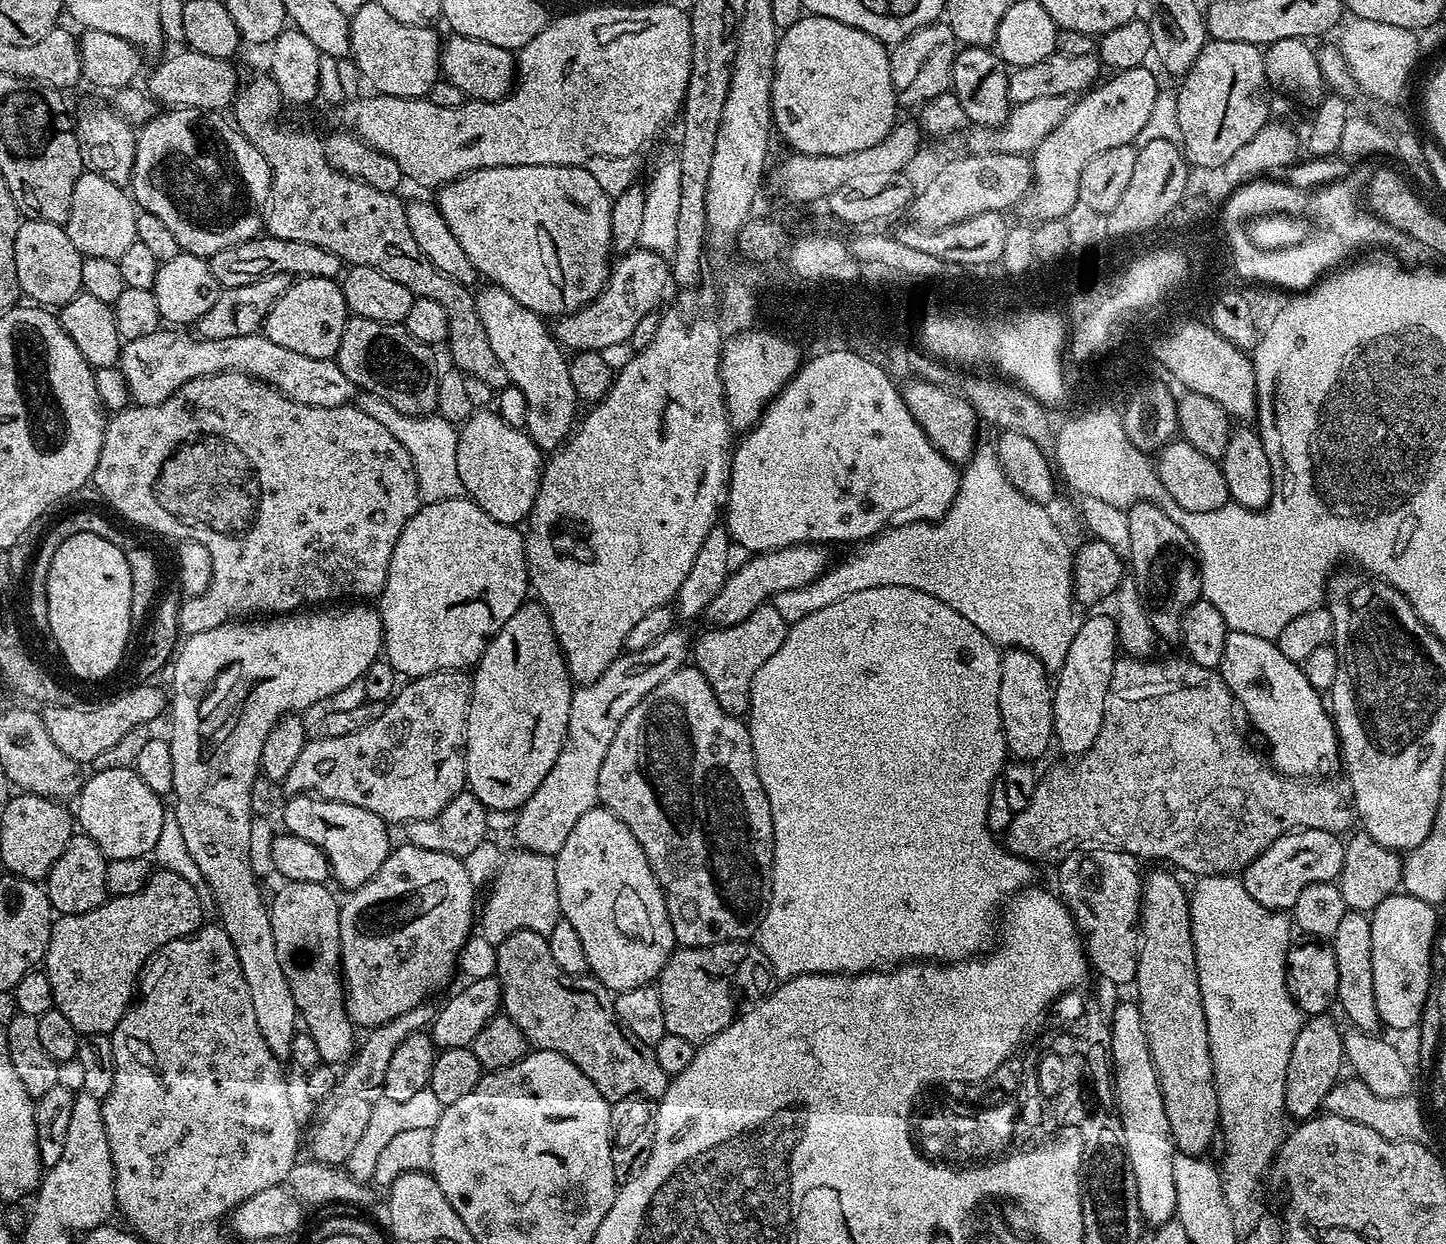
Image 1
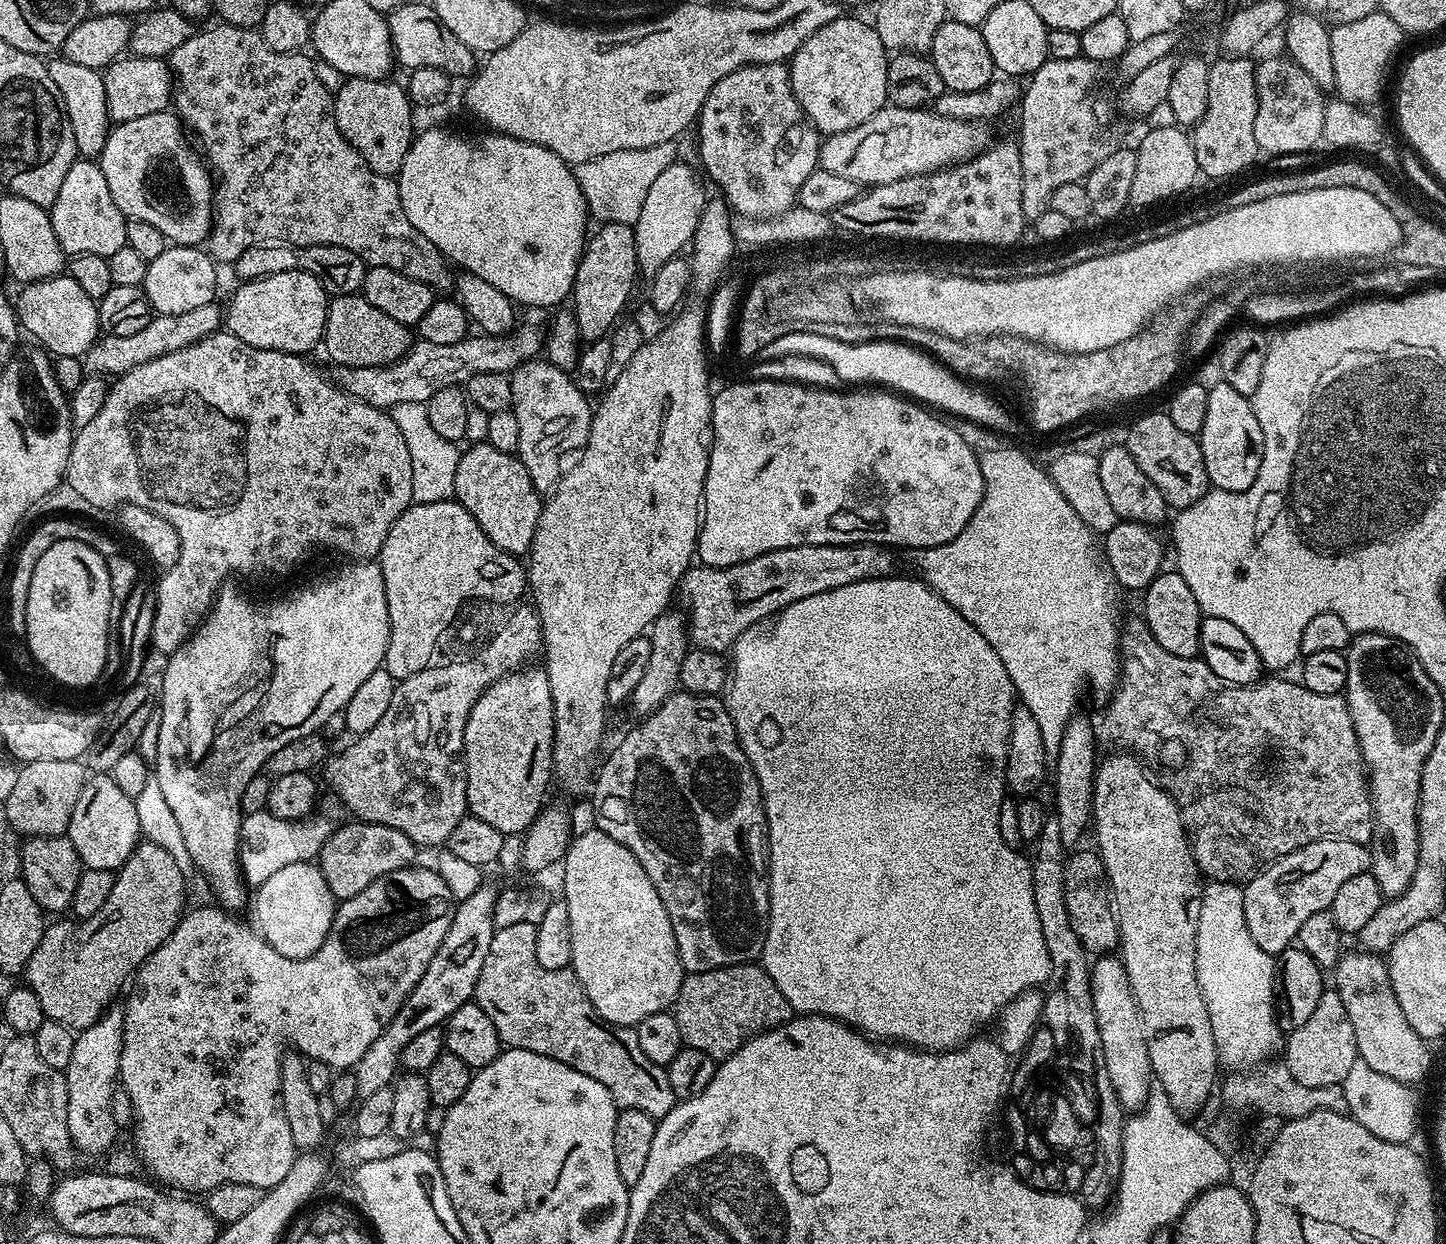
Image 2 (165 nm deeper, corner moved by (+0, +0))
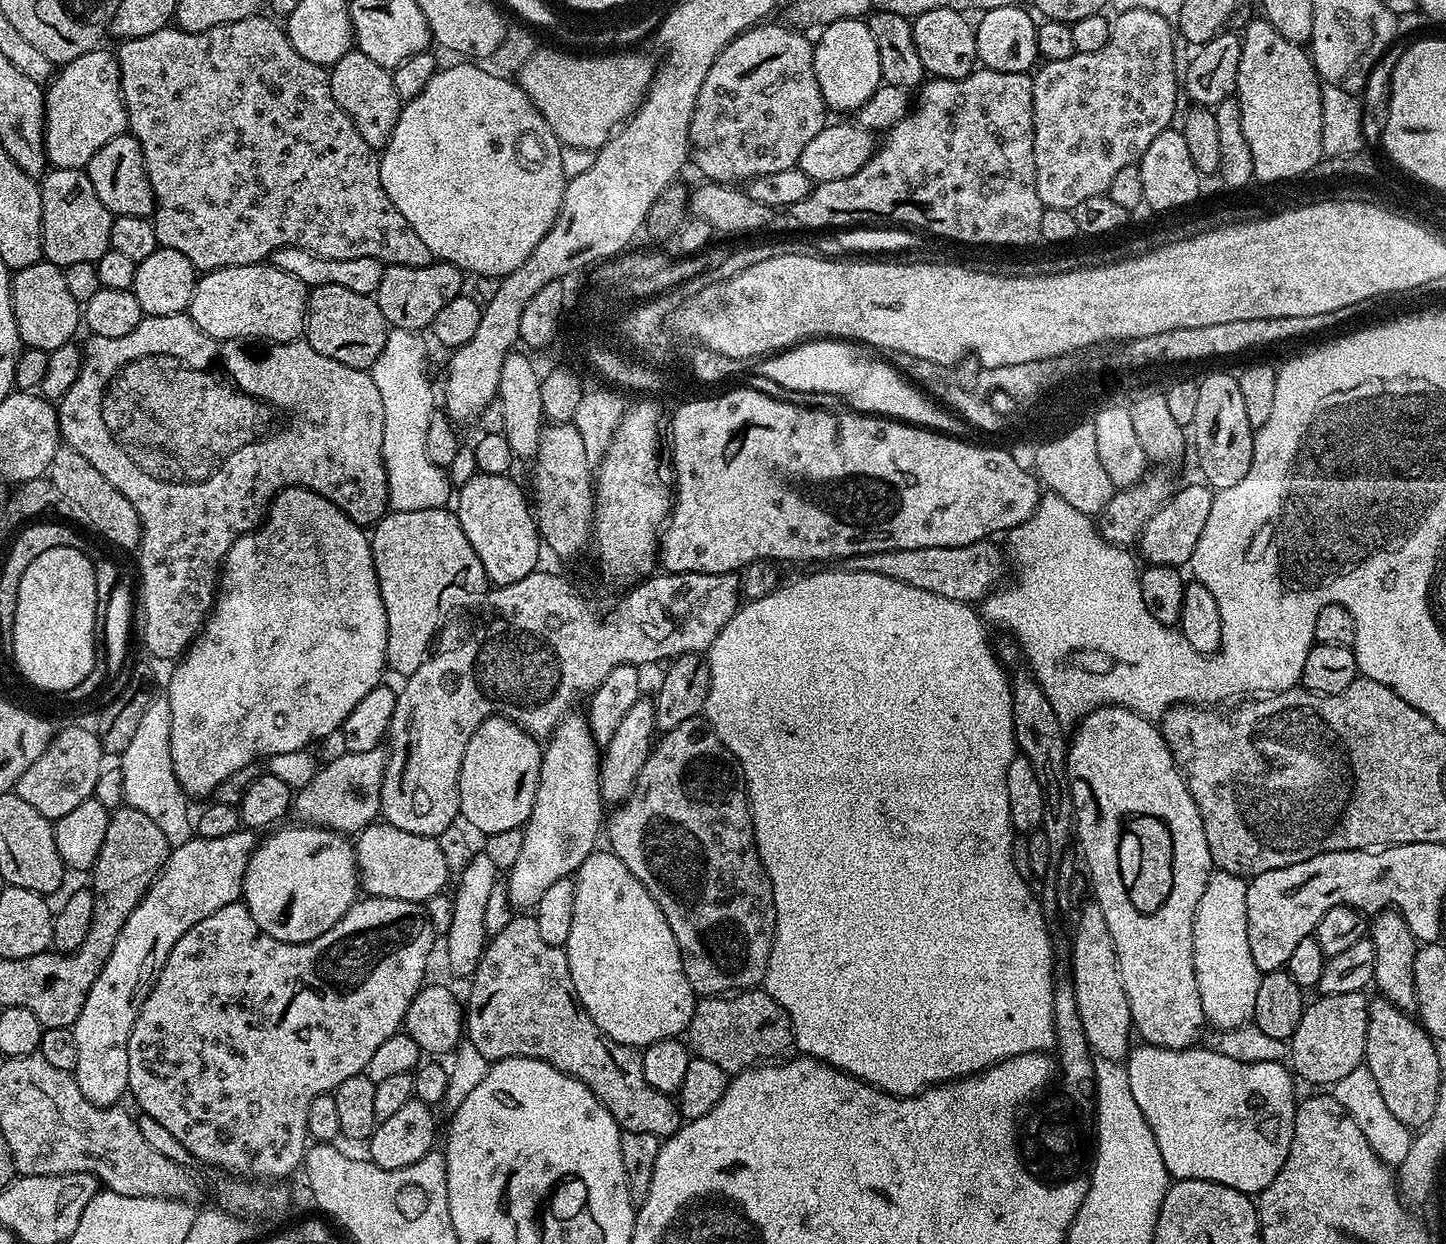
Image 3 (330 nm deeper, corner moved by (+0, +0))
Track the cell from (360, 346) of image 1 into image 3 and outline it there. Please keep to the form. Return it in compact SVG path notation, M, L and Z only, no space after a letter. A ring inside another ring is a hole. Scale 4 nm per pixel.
M318 286L308 294L306 339L318 354L342 362L342 366L371 369L372 363L382 354L390 325L378 310L375 299L366 294L354 294L346 286Z

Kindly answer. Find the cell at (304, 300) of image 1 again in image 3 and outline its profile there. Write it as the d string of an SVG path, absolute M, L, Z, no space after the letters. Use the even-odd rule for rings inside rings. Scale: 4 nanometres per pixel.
M271 262L216 268L212 272L203 273L197 279L192 301L188 303L187 315L191 316L203 332L219 340L288 344L291 340L299 340L305 335L309 291L308 285L298 282L294 274L278 270Z

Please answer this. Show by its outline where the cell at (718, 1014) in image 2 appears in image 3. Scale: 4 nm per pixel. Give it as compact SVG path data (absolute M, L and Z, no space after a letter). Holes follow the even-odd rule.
M741 990L735 994L705 996L697 999L694 1018L688 1027L686 1040L691 1051L699 1059L714 1062L714 1066L722 1066L722 1070L729 1074L747 1072L749 1068L767 1061L764 1060L767 1056L780 1056L794 1044L792 1023L786 1010L782 1010L782 1006L774 1002L772 995L763 990Z

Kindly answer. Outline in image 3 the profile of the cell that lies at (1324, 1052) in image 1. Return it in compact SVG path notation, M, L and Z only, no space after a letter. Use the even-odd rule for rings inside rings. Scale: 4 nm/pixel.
M1364 992L1321 995L1307 1005L1290 1041L1290 1061L1295 1075L1312 1084L1333 1086L1350 1070L1364 1064L1369 997Z

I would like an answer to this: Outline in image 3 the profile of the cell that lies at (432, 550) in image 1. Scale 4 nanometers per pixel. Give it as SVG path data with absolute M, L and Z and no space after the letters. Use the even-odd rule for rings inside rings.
M447 507L389 511L370 532L374 570L386 606L387 667L407 678L422 666L442 627L440 603L451 588L471 598L489 591L490 581L455 511Z

